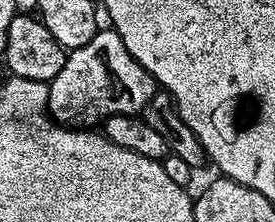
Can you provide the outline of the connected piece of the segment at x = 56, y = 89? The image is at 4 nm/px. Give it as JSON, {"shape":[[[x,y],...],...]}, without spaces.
{"shape":[[[100,29],[89,45],[67,51],[61,73],[47,84],[47,109],[56,123],[91,129],[111,115],[134,115],[146,111],[156,98],[155,91],[155,78],[131,56],[129,49],[125,49],[125,41],[121,41],[119,34],[114,29]]]}

